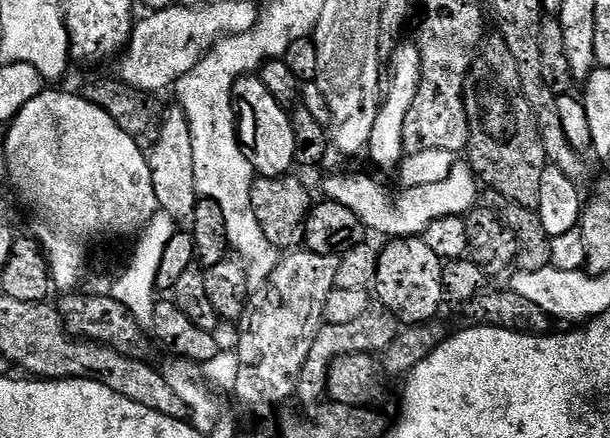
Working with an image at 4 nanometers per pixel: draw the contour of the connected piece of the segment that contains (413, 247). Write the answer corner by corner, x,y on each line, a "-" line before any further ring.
414,236
412,238
395,238
395,239
386,241
386,243
387,243
386,246
384,247
382,245
379,250
379,268
377,269
377,280
375,283
376,297
377,298
378,296
381,297
382,300
386,302
386,303
385,302
382,302
382,303
384,303
384,305
388,307
390,311
396,312
398,315
400,315
400,317
404,319
404,321
406,318
407,320
406,323
424,324
427,322
434,321
434,319
436,319
438,315
440,315
437,313
440,312
441,305
443,305
444,303
446,304
447,302
447,293
444,286
444,274
447,269
446,263
441,259
441,257
438,256
437,253
435,253
434,249
427,248
427,244
425,243
424,237
421,237
421,236

